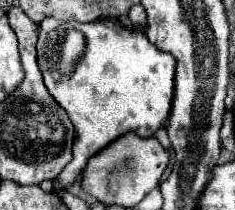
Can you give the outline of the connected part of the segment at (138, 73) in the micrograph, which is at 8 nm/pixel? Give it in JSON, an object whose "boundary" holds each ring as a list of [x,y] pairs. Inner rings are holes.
{"boundary":[[[46,18],[46,22],[40,22],[36,48],[44,84],[52,98],[68,112],[76,128],[72,144],[74,158],[56,178],[56,190],[74,182],[84,170],[86,160],[108,142],[126,132],[140,134],[142,130],[146,130],[146,138],[152,138],[168,120],[174,100],[176,60],[168,52],[152,46],[144,32],[128,30],[118,20],[110,18],[90,24]],[[70,30],[82,34],[80,44],[70,40]]]}

